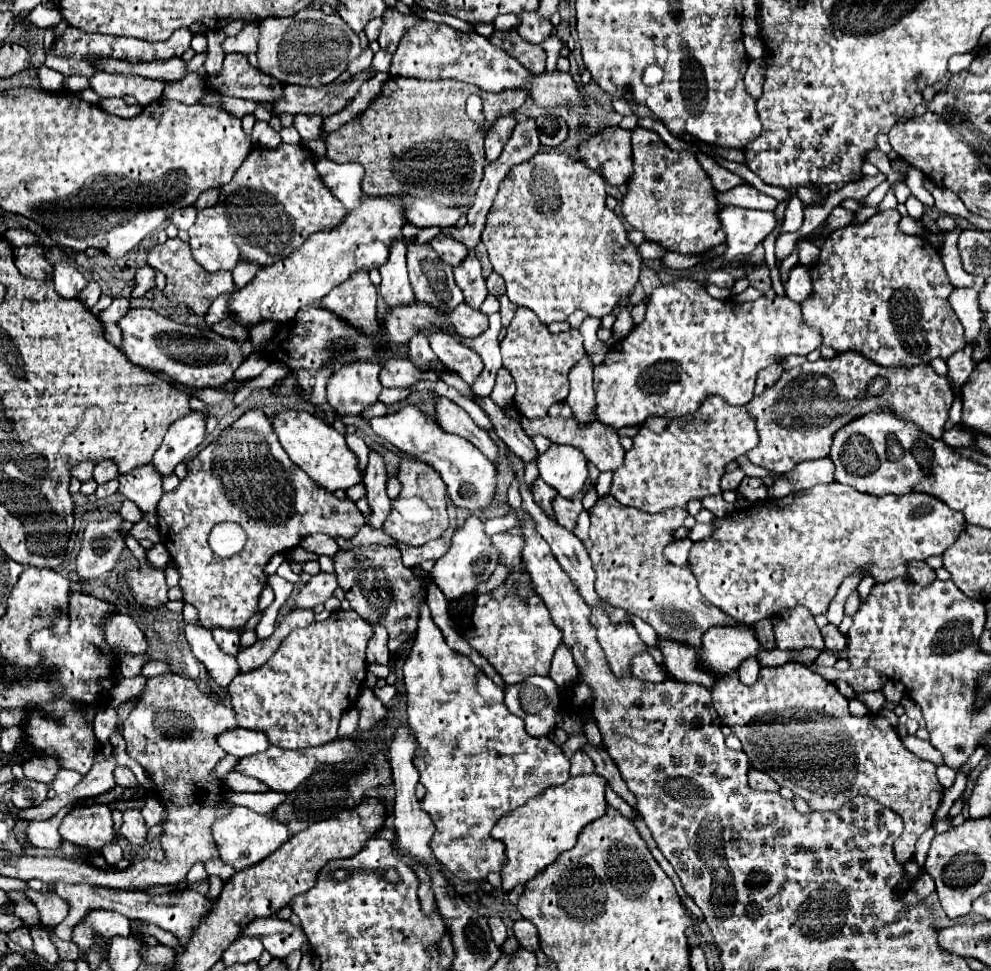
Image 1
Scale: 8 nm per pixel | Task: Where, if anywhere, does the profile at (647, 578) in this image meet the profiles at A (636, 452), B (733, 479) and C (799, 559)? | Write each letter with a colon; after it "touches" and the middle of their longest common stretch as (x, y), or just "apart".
A: touches (641, 509)
B: apart
C: touches (701, 592)

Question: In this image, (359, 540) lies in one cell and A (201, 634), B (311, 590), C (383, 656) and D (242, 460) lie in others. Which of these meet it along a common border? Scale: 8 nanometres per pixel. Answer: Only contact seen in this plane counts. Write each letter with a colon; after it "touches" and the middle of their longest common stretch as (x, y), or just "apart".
A: apart
B: apart
C: apart
D: touches (350, 535)

